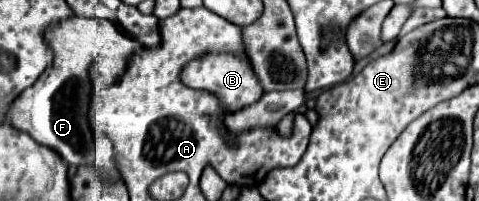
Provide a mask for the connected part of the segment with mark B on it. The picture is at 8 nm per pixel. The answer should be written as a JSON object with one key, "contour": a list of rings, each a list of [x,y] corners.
{"contour":[[[208,52],[208,54],[202,54],[202,58],[194,58],[190,60],[182,72],[180,72],[180,80],[182,84],[186,84],[188,88],[196,88],[196,90],[206,90],[210,94],[214,94],[224,110],[228,114],[234,114],[254,102],[258,102],[264,94],[264,88],[252,68],[252,64],[242,56],[238,54],[224,54],[224,52]]]}

